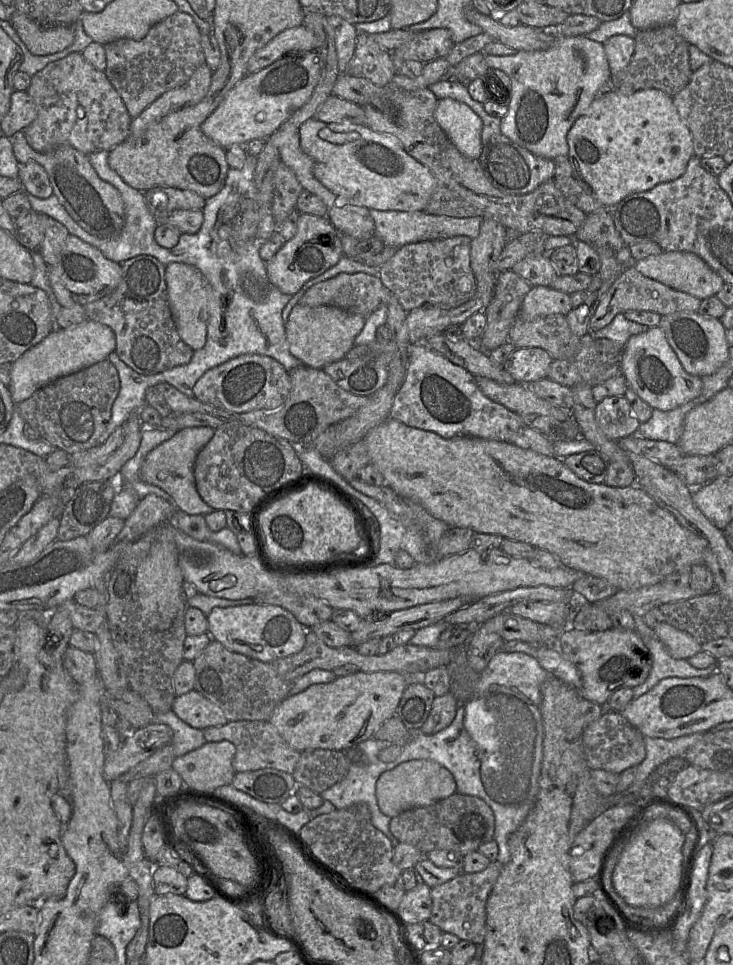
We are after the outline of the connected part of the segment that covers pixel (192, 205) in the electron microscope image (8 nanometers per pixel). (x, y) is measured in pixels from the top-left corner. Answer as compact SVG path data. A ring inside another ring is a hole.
M154 187L145 193L146 205L157 219L165 219L175 210L202 210L206 199L190 190Z

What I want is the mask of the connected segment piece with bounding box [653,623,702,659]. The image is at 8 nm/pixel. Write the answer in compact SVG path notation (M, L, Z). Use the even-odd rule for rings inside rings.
M659 623L653 630L675 659L688 659L702 651L702 644L694 637L667 623Z

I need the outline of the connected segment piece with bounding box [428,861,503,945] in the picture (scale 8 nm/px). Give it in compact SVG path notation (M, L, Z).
M499 861L490 862L480 872L462 872L452 880L431 888L432 909L428 920L443 932L456 935L461 940L483 944L486 934L486 902L502 868L503 864Z

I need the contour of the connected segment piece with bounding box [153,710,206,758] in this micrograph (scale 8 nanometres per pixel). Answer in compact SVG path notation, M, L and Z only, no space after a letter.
M172 710L154 715L153 722L164 723L173 730L170 745L173 749L174 758L196 750L206 743L203 730L191 727L182 721Z

